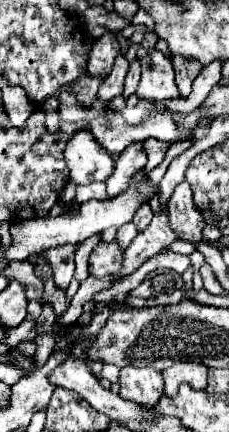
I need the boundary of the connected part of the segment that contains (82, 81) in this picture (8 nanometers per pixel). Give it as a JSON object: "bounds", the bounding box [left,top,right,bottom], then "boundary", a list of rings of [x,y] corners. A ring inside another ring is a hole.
{"bounds":[70,73,104,105],"boundary":[[[84,73],[78,81],[74,81],[70,85],[70,91],[76,95],[76,99],[80,103],[90,105],[92,101],[96,101],[96,93],[98,93],[98,87],[102,81],[104,81],[102,77],[90,77],[88,73]]]}

